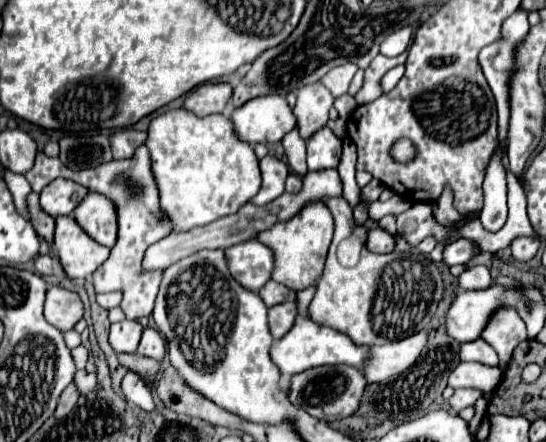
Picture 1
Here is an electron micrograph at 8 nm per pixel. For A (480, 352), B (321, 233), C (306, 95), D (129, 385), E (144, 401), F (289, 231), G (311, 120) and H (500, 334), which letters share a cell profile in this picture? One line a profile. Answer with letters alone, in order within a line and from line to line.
A
B F
C G
D E
H

